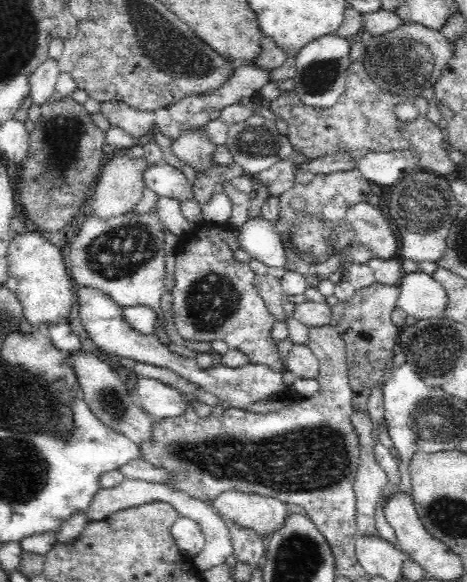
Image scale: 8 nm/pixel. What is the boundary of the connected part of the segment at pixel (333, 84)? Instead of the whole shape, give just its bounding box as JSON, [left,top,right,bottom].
[293,34,350,108]

